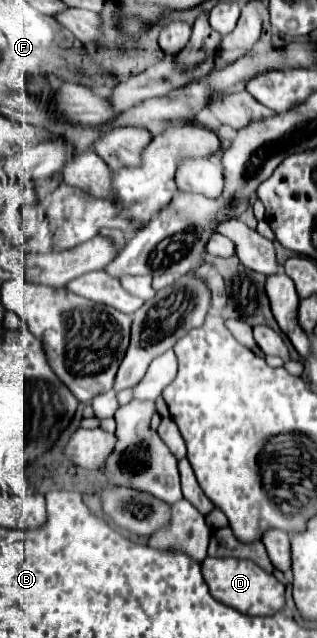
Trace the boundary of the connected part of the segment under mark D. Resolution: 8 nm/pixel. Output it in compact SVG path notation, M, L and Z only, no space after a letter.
M204 559L202 575L214 599L242 611L244 615L276 615L284 609L284 585L248 559Z

